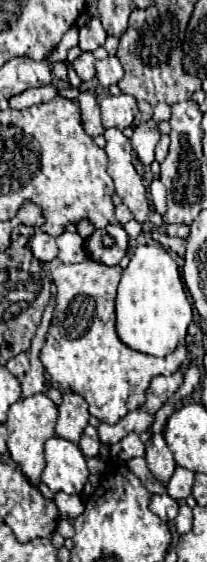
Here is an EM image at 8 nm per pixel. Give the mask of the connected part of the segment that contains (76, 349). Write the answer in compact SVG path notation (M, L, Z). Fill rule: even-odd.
M53 259L45 263L45 269L57 287L57 305L47 343L41 349L41 363L55 383L83 395L93 417L113 425L145 403L145 393L153 377L171 375L181 367L187 359L187 345L181 343L165 357L151 357L133 351L119 339L115 329L115 293L123 273L119 265L107 267L93 259L67 265L61 259Z

